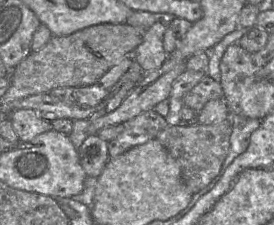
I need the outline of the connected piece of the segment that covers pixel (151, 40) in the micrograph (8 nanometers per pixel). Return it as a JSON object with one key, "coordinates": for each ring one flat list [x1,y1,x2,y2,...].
{"coordinates":[[154,23,147,28,143,41,133,52,135,60,144,72,159,69,167,58,163,47,163,35,167,26,162,23]]}

